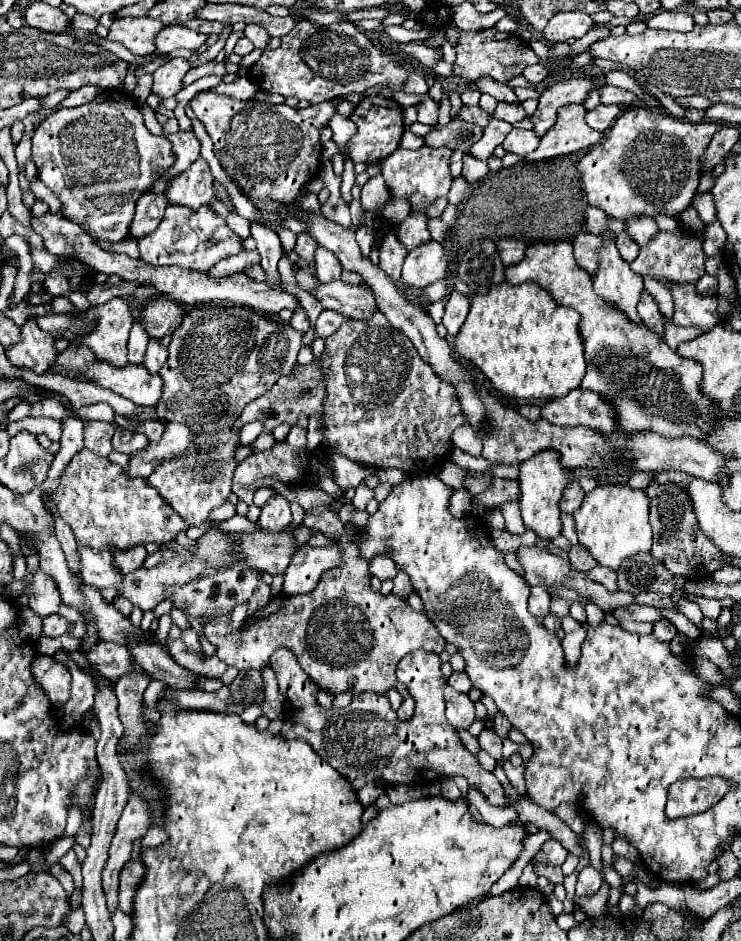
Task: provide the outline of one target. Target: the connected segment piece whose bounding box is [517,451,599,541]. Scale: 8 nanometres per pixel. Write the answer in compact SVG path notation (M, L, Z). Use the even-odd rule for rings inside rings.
M539 451L537 455L533 455L531 459L527 459L525 463L519 465L519 507L521 507L521 517L527 529L533 529L541 539L553 539L557 535L561 535L561 511L559 511L559 501L563 495L563 489L567 487L567 479L575 475L575 477L591 476L597 480L597 473L594 470L586 470L577 467L577 469L565 469L559 463L559 457L555 451Z

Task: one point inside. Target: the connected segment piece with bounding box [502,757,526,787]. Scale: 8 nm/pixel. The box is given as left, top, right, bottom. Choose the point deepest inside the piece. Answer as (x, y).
(515, 774)

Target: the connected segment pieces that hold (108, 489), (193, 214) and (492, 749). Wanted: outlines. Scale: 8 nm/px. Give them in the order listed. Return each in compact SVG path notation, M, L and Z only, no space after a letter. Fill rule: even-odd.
M89 449L79 451L73 461L69 461L61 475L59 491L49 493L49 499L57 503L59 517L69 523L77 543L85 543L85 547L109 549L117 545L129 549L133 545L165 543L175 541L179 531L189 529L189 525L171 511L169 503L157 489L149 487L145 479L125 477L119 465L109 463Z
M167 205L159 227L153 233L137 239L141 261L149 265L179 265L199 272L207 272L217 261L241 253L241 243L243 239L237 237L221 219L221 215L209 209L209 205L199 209Z
M483 729L479 735L479 745L483 751L487 751L491 757L499 759L501 757L501 739L491 731L491 729Z

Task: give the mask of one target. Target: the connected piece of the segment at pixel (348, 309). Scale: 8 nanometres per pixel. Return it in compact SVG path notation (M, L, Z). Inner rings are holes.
M341 279L331 283L317 283L311 295L323 305L323 309L337 311L349 319L369 319L377 311L373 293L367 285L347 285Z

